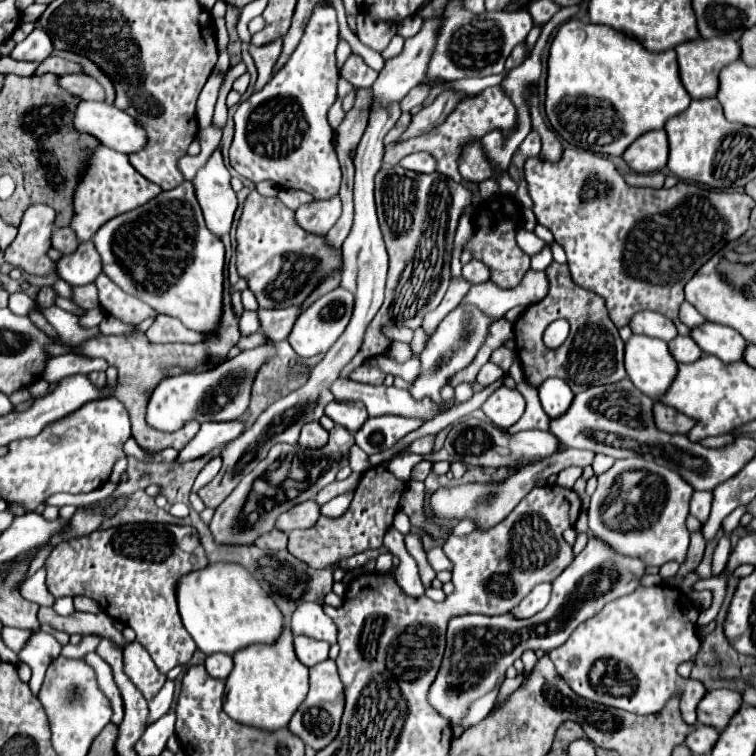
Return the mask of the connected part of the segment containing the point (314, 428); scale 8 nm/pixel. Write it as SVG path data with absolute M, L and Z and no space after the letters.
M307 423L301 429L299 445L309 447L309 449L321 449L321 445L327 445L327 431L319 423Z

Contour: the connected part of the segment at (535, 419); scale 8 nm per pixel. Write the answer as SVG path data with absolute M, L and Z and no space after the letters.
M519 383L517 389L523 393L526 408L523 417L513 425L513 433L523 431L523 429L541 429L541 431L547 431L547 425L549 425L551 417L547 417L547 413L543 413L543 407L539 403L537 391L527 387L525 383Z

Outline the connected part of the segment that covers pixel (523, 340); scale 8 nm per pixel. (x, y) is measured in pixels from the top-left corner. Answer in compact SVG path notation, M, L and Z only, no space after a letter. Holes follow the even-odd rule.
M551 263L547 269L549 293L541 301L529 305L515 321L515 347L521 357L521 367L525 373L525 383L531 387L539 387L549 377L559 377L573 387L573 393L581 393L589 385L607 385L621 381L627 373L623 369L623 341L619 337L617 327L611 323L607 315L605 301L579 285L573 283L569 267L561 263ZM555 319L567 319L571 323L571 333L567 341L559 349L547 349L541 341L543 331Z

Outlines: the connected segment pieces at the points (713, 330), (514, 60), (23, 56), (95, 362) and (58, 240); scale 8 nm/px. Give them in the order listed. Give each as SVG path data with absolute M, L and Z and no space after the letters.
M705 323L691 331L691 337L701 347L703 353L719 357L723 363L737 363L743 361L743 349L747 349L747 341L735 333L735 329L717 325L717 323Z
M523 41L523 45L519 45L519 47L515 47L513 51L511 51L511 57L507 57L507 65L505 65L505 71L511 71L511 69L515 69L515 67L519 67L527 57L531 55L531 49L527 47L527 41Z
M39 25L29 33L27 39L23 39L21 43L15 45L15 49L9 53L11 59L15 61L33 61L33 63L41 63L43 59L47 59L53 53L53 45L51 39L47 37L45 29L39 29Z
M74 353L51 358L43 372L43 379L49 383L60 381L67 375L82 373L88 375L93 371L105 372L109 367L103 358L88 358Z
M63 227L63 229L55 229L53 231L53 247L59 249L61 253L73 253L79 245L79 239L75 237L75 231L71 227Z

